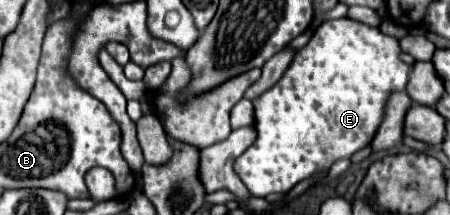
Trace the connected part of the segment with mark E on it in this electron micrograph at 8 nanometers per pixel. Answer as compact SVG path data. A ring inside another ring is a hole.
M339 18L339 20L325 20L311 36L309 44L301 50L295 52L289 68L283 72L283 76L279 78L279 82L275 86L271 86L267 92L263 92L261 96L257 96L253 100L253 106L255 106L255 128L257 128L257 138L255 142L235 160L235 172L239 174L239 178L243 180L243 184L247 186L249 194L251 196L257 196L257 198L267 198L271 194L287 194L297 182L301 180L307 180L307 178L317 178L317 176L325 176L327 170L331 168L333 162L341 160L341 158L351 158L355 152L363 150L365 146L369 146L385 118L385 106L387 106L387 100L393 92L403 92L407 88L407 80L409 80L409 66L401 60L401 54L403 50L399 48L399 42L393 38L393 36L387 36L383 34L379 28L371 28L363 22L355 22L351 18Z

